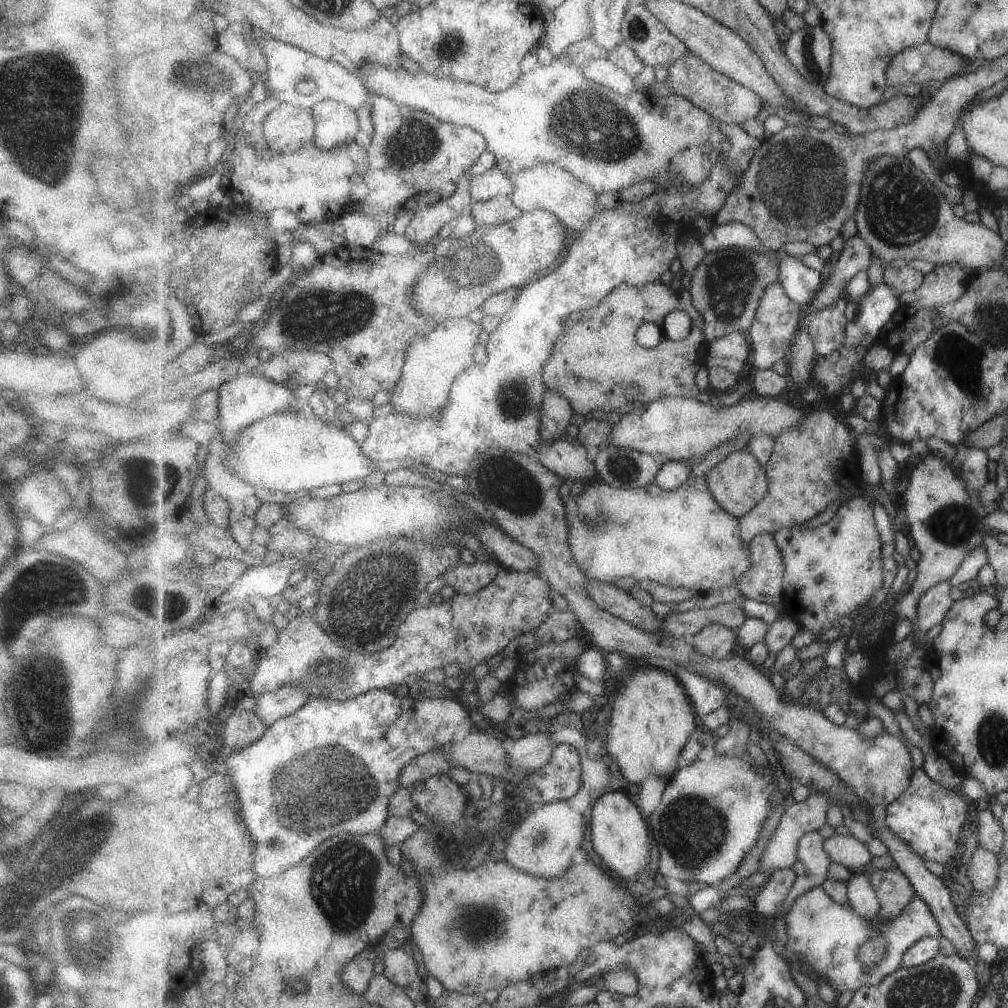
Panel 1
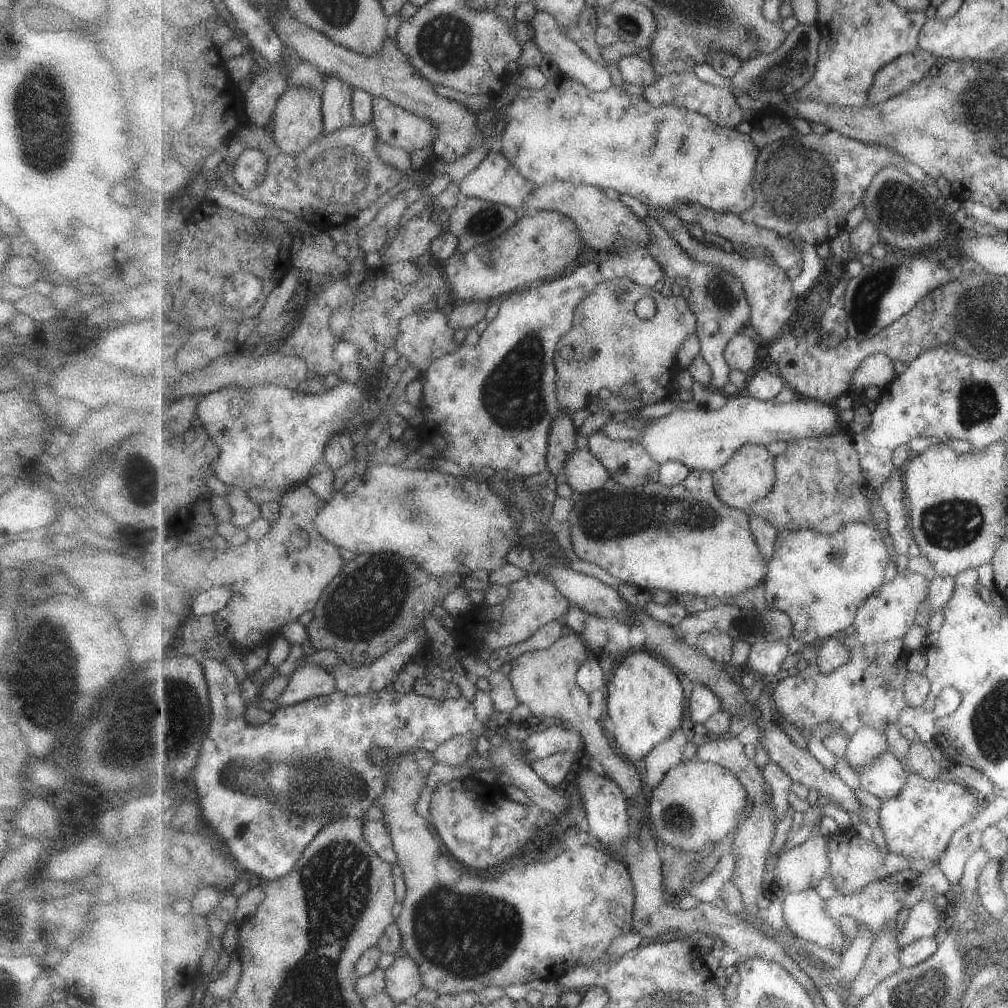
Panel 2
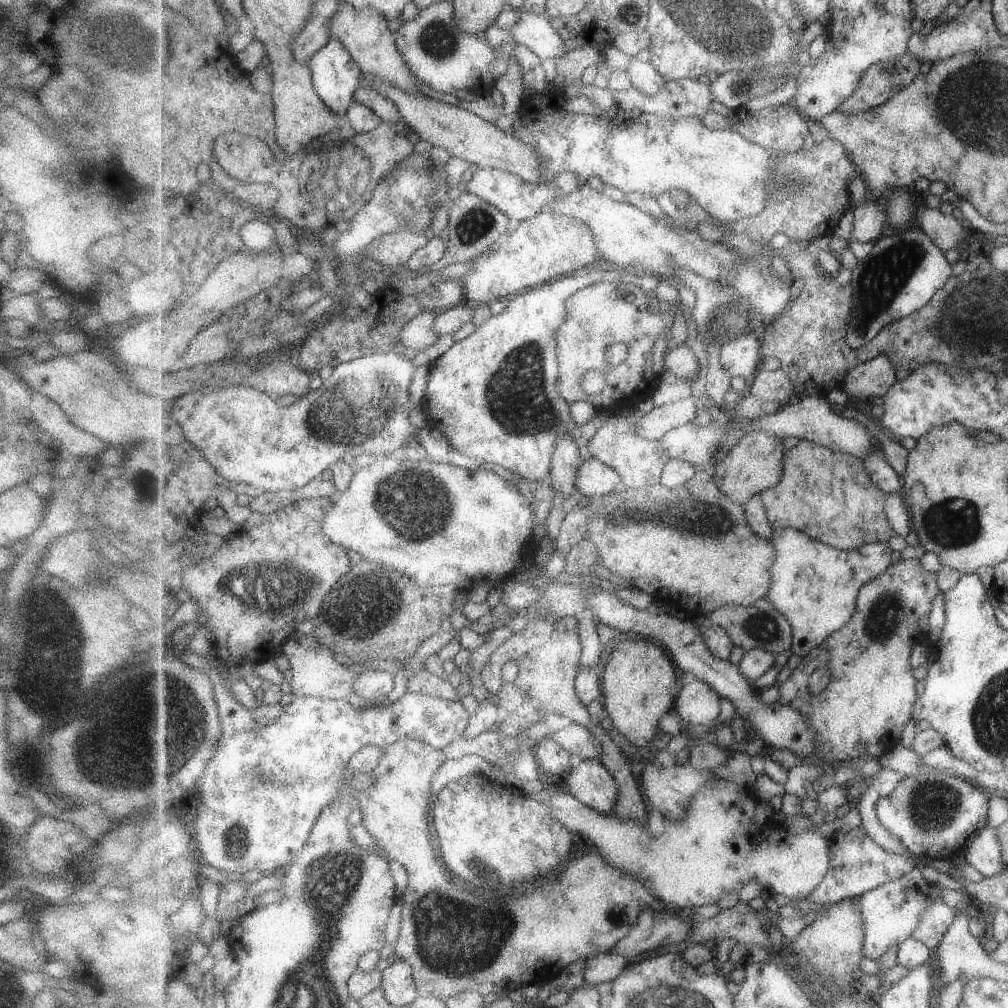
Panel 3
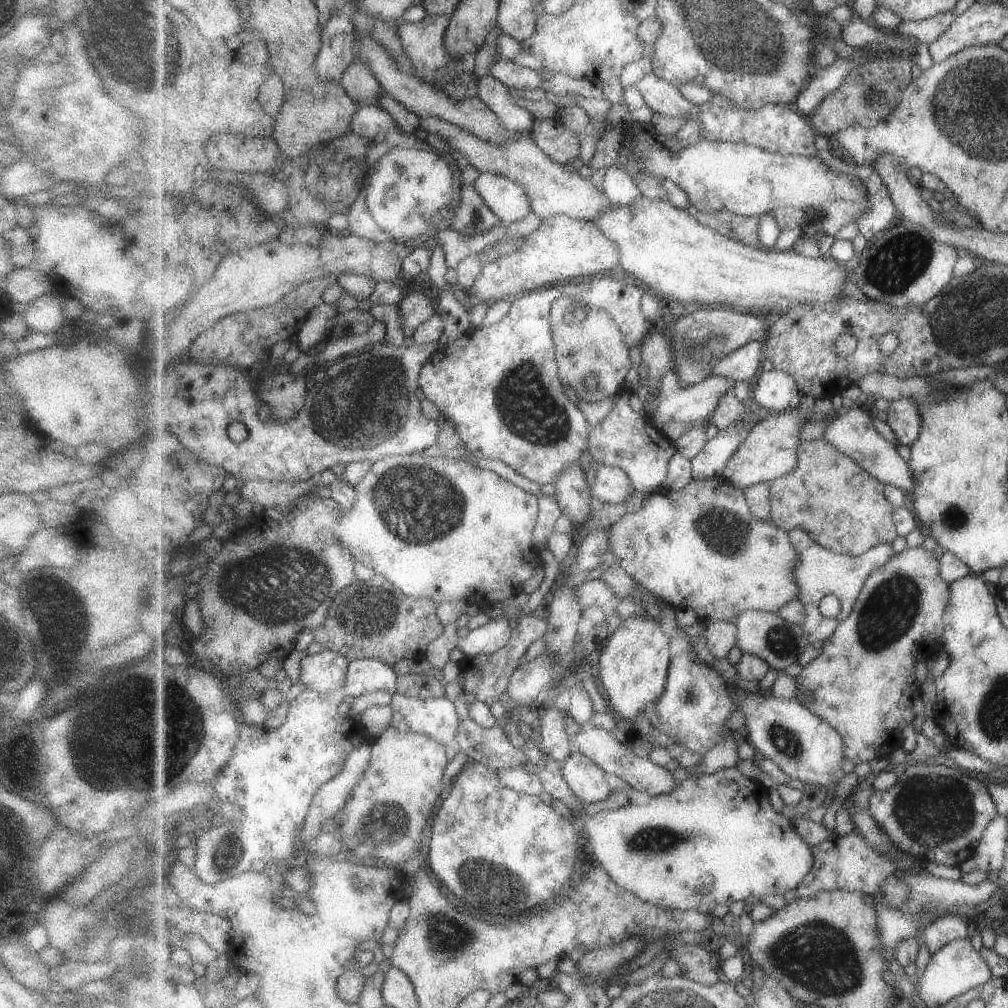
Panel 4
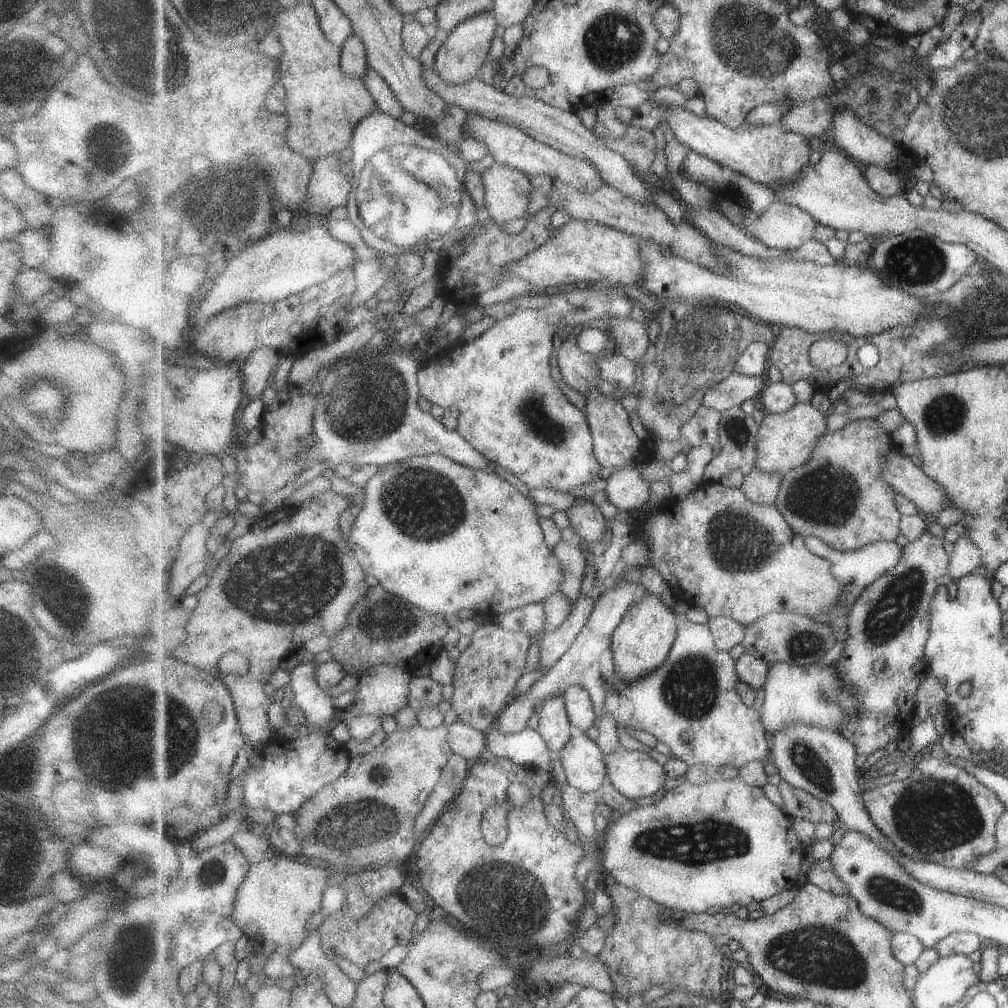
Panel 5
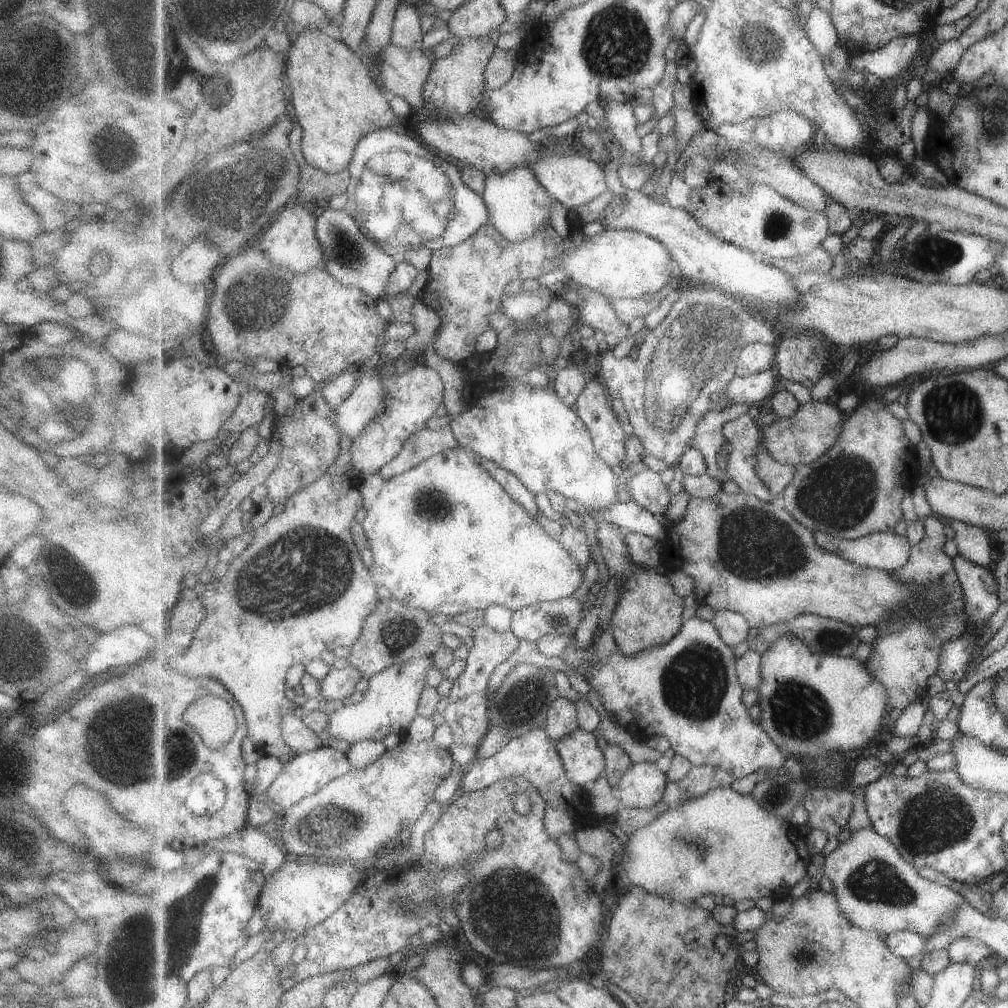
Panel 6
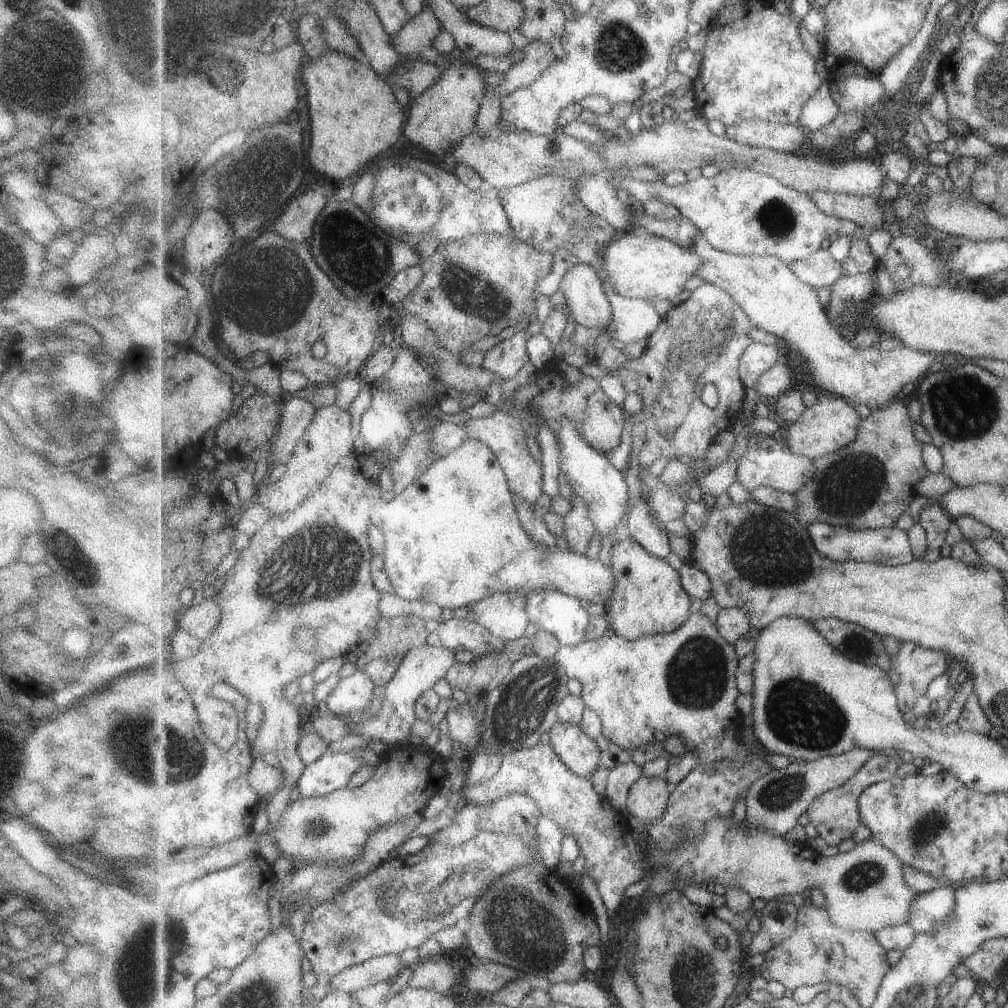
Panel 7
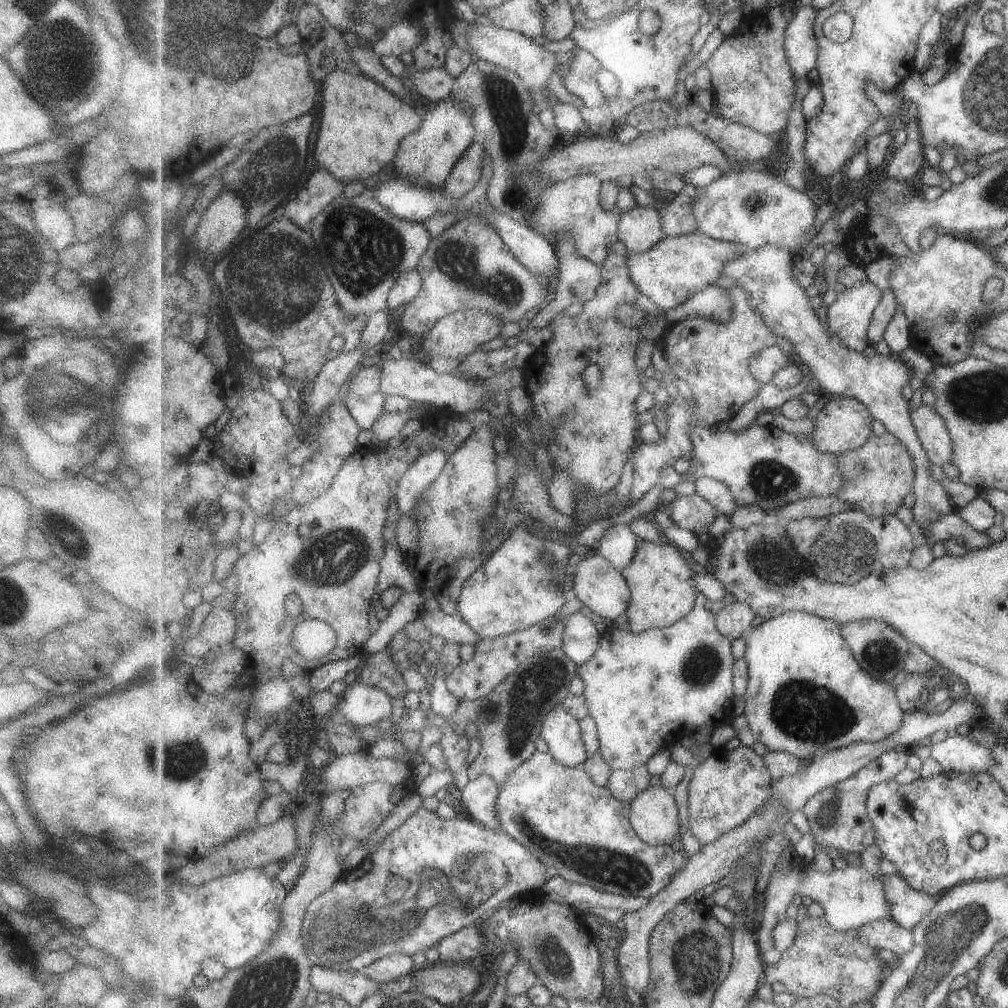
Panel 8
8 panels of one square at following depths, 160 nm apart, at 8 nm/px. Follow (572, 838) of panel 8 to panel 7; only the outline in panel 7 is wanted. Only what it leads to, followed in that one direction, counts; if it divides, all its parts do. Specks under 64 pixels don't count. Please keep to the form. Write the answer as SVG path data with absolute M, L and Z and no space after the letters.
M537 742L535 746L525 746L525 748L510 752L506 752L500 747L499 752L501 753L501 767L497 774L485 782L479 782L473 786L466 785L462 789L461 793L466 797L466 802L474 801L489 804L507 792L525 792L525 794L533 796L539 802L543 816L555 818L561 824L565 835L572 834L574 836L580 848L580 854L586 860L586 870L596 883L606 909L609 914L613 915L621 903L624 904L625 890L631 884L639 882L645 873L645 855L638 841L630 835L631 829L627 828L627 824L623 820L623 817L628 816L617 811L604 796L595 792L590 778L581 778L568 770L551 742L548 744Z

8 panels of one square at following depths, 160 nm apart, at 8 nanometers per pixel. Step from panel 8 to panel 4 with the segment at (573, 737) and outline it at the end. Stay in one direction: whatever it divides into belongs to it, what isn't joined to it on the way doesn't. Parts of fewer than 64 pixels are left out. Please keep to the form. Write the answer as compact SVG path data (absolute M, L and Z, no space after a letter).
M574 752L567 758L563 774L571 792L587 806L605 801L612 794L609 777L603 768L581 752Z

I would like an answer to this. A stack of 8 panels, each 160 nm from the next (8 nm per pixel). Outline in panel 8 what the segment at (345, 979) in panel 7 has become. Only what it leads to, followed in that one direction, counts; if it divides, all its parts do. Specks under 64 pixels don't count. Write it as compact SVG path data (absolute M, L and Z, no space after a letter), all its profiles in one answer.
M393 953L391 956L383 957L372 965L365 967L361 972L372 978L380 985L391 981L399 981L415 971L415 961L411 955Z

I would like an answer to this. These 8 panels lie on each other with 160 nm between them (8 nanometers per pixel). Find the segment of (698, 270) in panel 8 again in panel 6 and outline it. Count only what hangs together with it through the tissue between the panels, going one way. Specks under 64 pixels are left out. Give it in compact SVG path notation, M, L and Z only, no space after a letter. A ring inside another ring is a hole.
M603 227L599 234L583 240L571 256L561 254L557 260L557 269L565 272L567 285L591 288L609 299L641 299L645 294L656 294L679 275L671 252L659 240L629 229ZM671 267L676 268L674 275L671 274Z

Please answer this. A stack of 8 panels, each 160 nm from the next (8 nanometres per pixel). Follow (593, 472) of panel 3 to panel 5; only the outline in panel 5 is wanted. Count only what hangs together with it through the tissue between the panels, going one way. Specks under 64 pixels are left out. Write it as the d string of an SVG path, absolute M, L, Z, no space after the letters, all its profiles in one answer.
M637 468L615 470L605 480L607 498L618 510L640 510L651 498L651 484Z

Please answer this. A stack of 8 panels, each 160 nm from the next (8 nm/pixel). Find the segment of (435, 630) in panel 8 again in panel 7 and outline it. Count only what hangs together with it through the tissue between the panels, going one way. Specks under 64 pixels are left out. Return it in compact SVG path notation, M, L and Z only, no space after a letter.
M453 617L442 623L435 633L443 638L443 646L447 649L466 649L476 656L485 656L499 652L508 643L503 638L493 636L487 628L466 619Z

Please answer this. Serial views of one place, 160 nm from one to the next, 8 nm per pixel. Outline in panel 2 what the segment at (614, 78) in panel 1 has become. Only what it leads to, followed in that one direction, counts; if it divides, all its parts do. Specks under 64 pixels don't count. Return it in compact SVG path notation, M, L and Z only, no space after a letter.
M537 10L534 17L529 21L528 26L534 34L531 40L535 46L549 56L567 76L576 79L581 84L589 87L595 92L608 91L613 87L612 72L604 64L593 60L572 38L569 38L561 29L558 20L547 11Z

